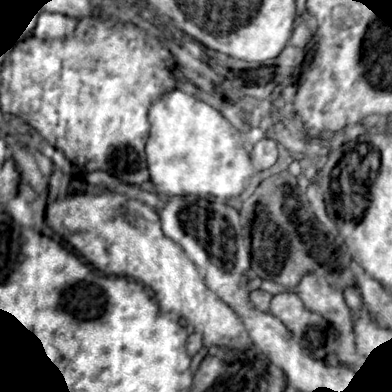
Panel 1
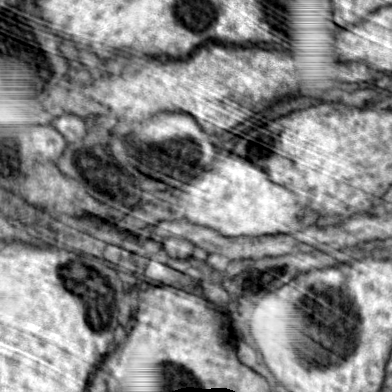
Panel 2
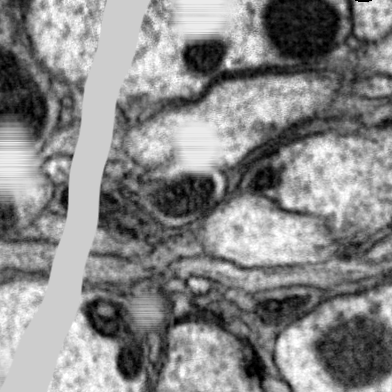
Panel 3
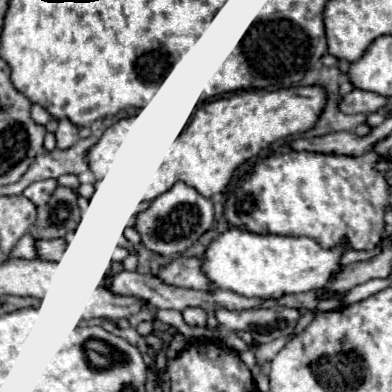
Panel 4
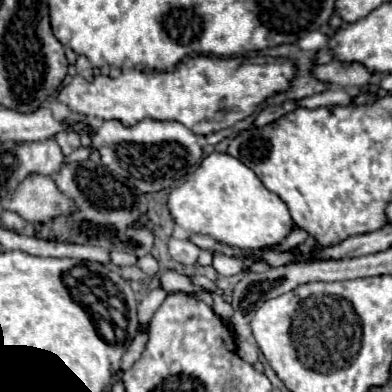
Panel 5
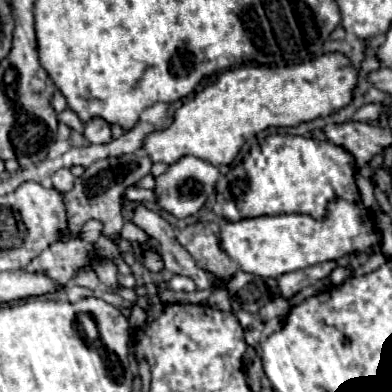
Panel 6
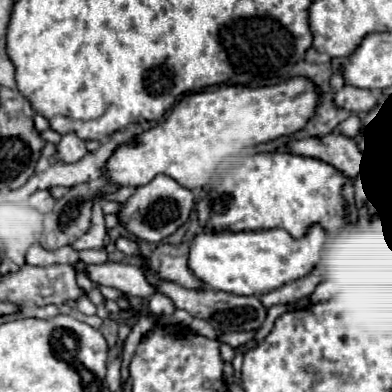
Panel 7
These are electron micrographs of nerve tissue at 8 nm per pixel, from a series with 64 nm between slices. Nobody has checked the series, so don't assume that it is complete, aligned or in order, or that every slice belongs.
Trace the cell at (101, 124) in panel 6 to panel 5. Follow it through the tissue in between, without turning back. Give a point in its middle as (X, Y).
(83, 67)

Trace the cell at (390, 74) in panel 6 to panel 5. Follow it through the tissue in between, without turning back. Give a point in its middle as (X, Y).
(342, 74)

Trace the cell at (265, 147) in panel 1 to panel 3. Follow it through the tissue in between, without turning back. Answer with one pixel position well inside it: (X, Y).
(200, 286)

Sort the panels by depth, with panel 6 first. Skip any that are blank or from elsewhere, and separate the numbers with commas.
6, 7, 4, 3, 2, 5, 1

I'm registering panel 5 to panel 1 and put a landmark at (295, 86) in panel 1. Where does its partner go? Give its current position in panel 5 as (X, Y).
(217, 317)

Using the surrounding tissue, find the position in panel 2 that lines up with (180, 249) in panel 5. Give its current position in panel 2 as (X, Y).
(174, 244)

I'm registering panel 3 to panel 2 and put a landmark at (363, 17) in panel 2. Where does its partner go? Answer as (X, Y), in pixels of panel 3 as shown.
(384, 28)

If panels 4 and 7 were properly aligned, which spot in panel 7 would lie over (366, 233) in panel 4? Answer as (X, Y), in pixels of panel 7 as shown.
(336, 226)

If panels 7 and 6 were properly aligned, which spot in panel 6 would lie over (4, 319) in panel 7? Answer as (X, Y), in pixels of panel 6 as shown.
(25, 295)

